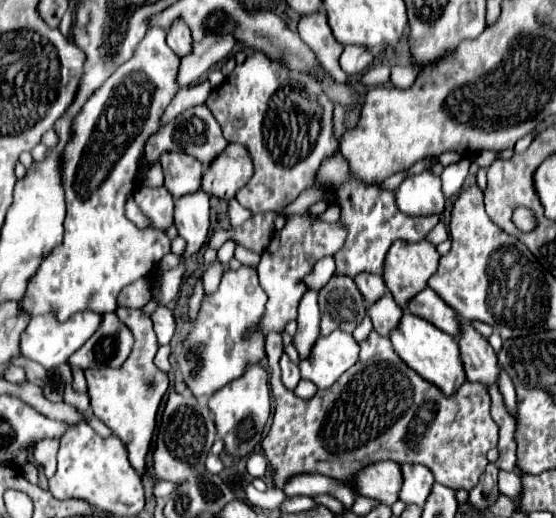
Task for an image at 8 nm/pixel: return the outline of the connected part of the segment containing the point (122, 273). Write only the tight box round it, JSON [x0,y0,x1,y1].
[19,27,179,321]

